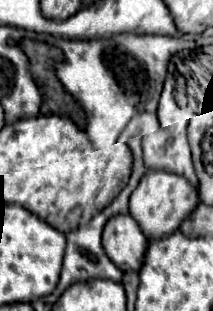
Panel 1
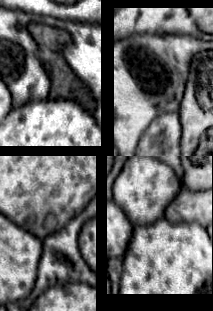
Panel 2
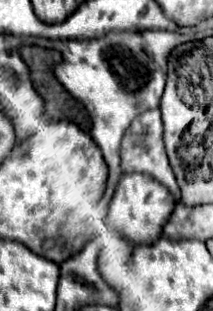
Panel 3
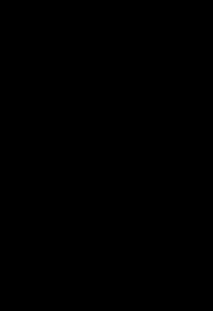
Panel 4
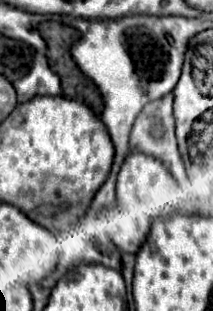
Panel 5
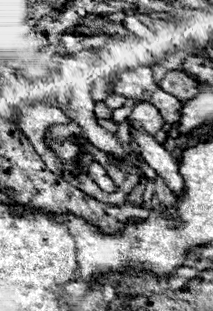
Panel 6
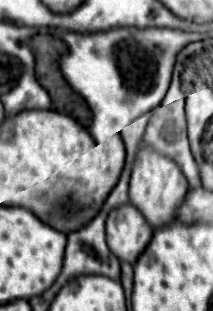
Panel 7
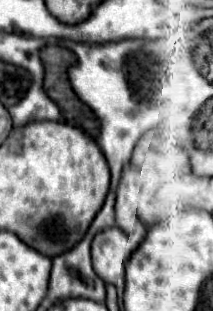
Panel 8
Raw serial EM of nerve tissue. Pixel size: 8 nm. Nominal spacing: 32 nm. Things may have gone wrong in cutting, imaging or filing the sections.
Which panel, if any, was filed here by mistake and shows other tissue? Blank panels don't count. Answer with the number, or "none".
6

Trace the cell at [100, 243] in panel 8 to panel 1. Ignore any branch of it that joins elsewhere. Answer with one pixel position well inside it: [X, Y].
[124, 243]

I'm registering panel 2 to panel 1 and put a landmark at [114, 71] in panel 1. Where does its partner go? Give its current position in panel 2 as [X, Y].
[135, 73]

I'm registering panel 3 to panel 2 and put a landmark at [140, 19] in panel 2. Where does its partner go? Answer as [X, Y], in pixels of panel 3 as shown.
[115, 19]

